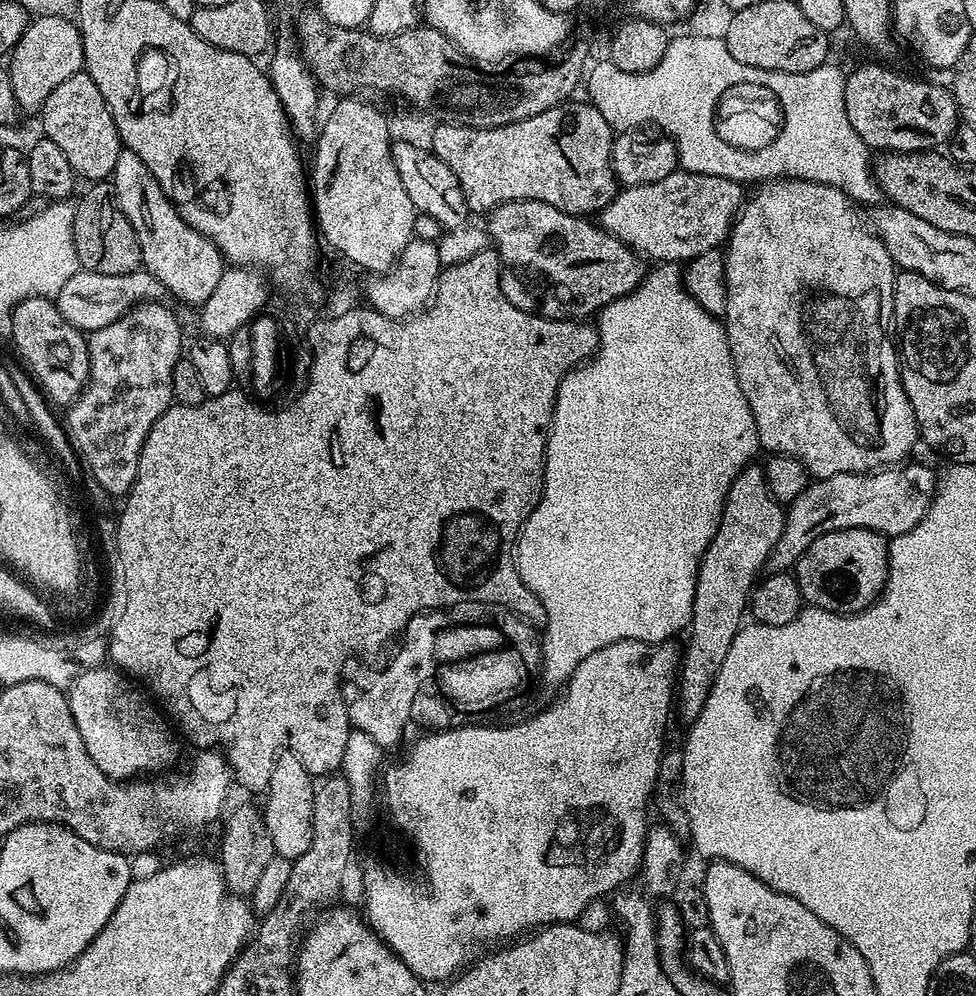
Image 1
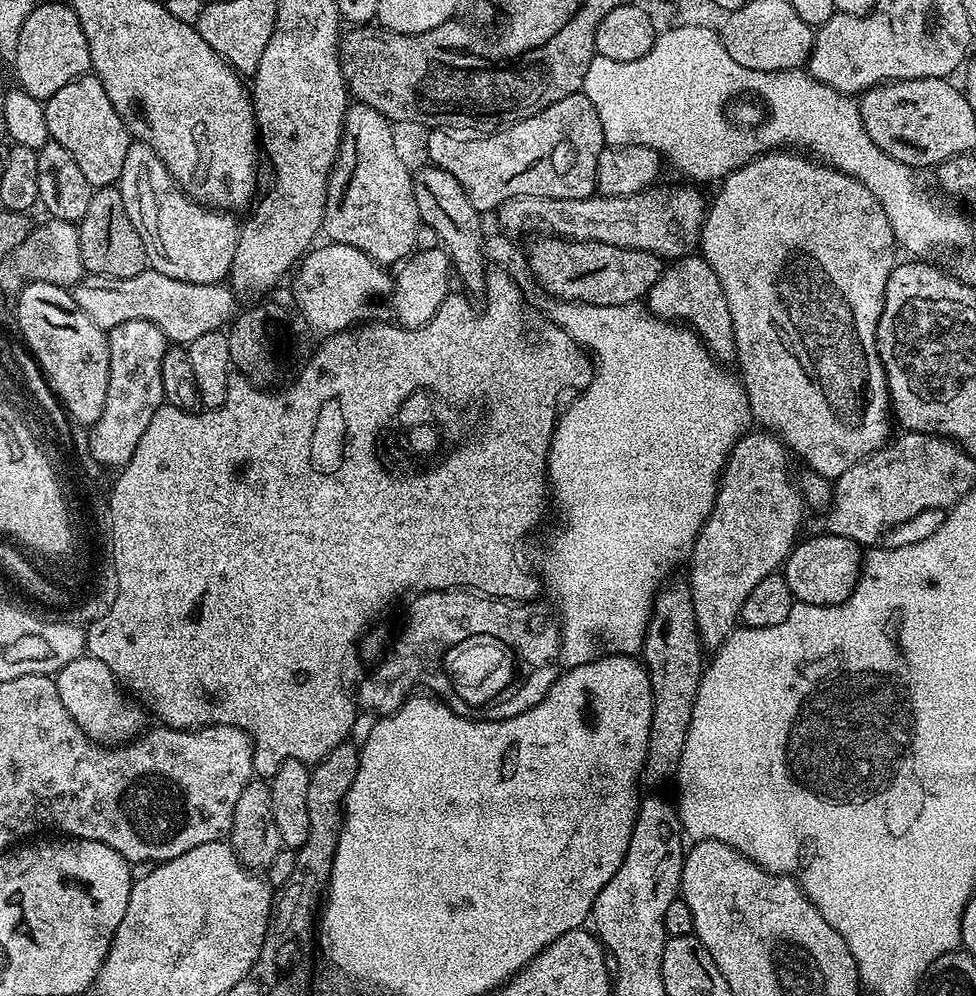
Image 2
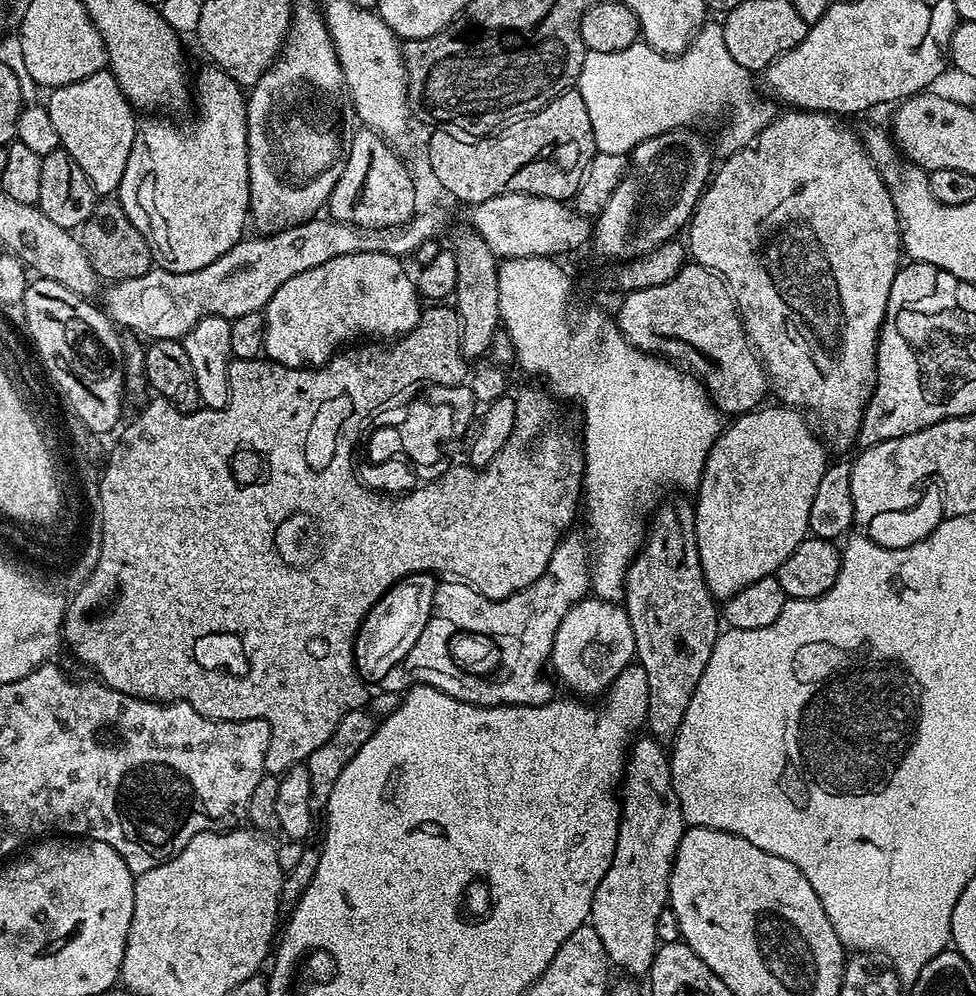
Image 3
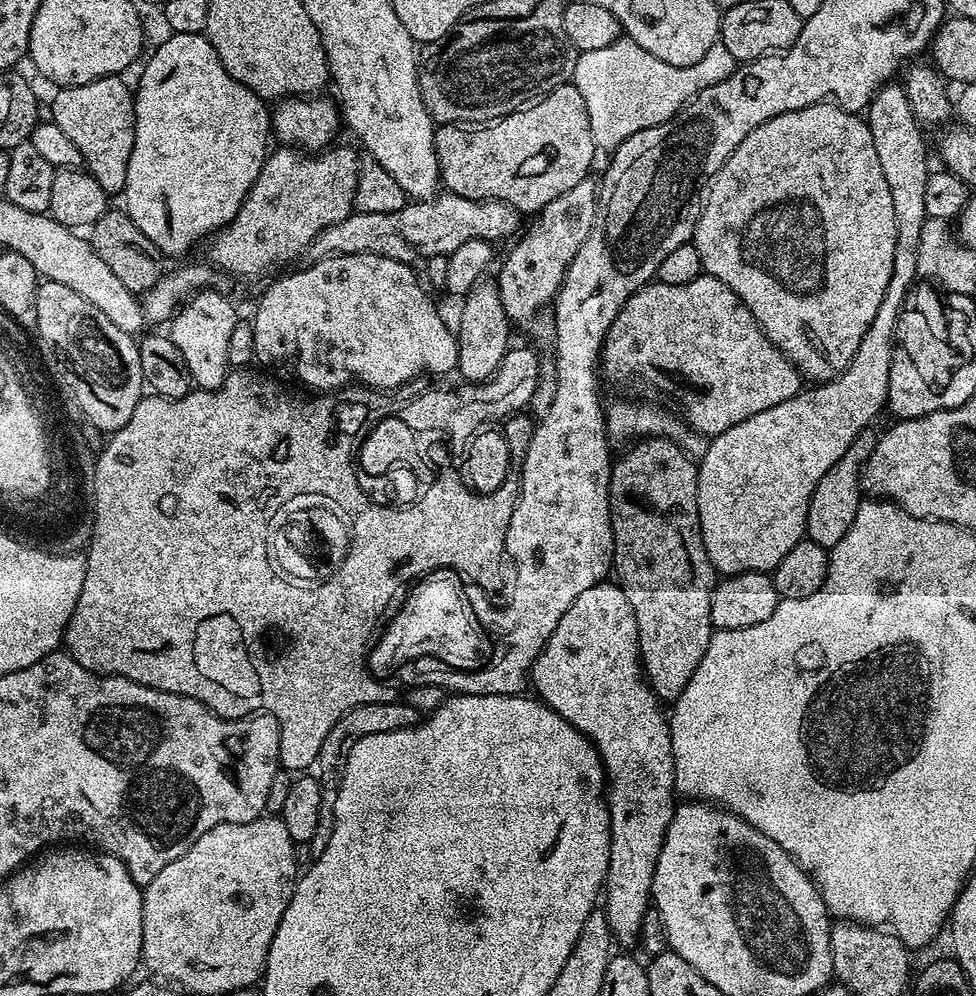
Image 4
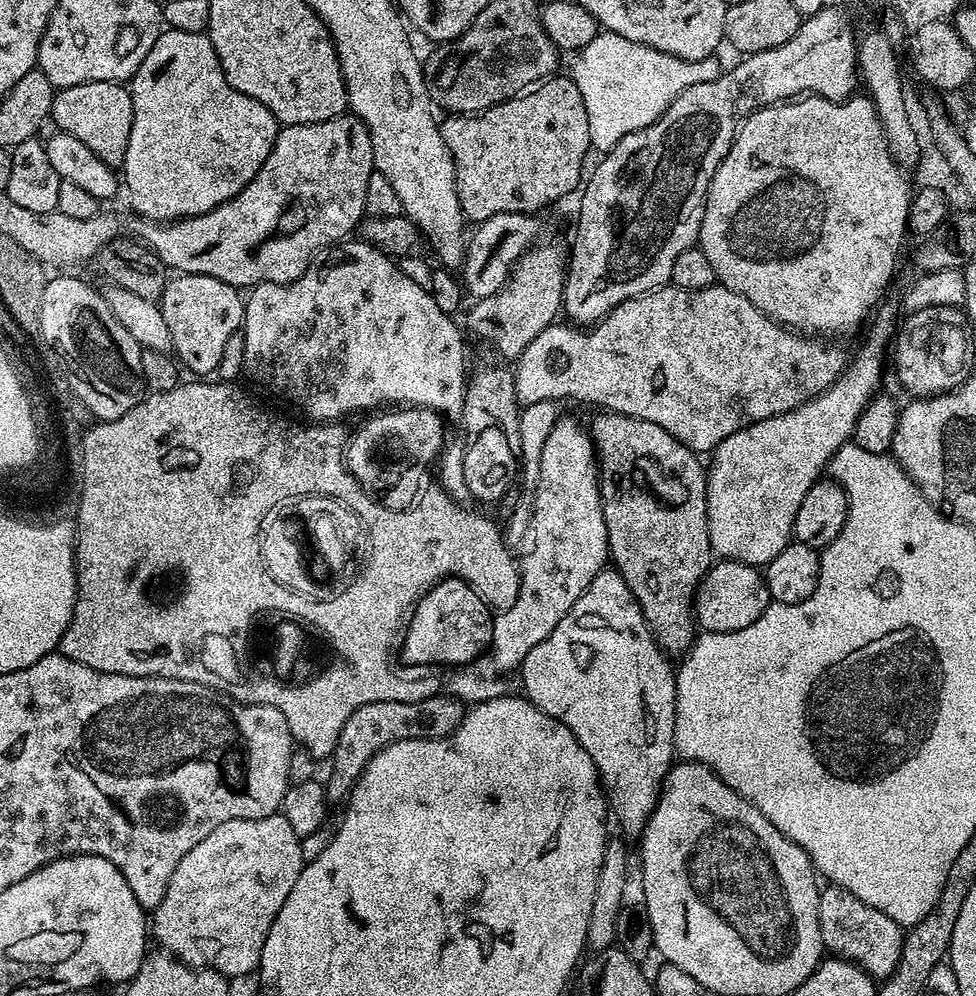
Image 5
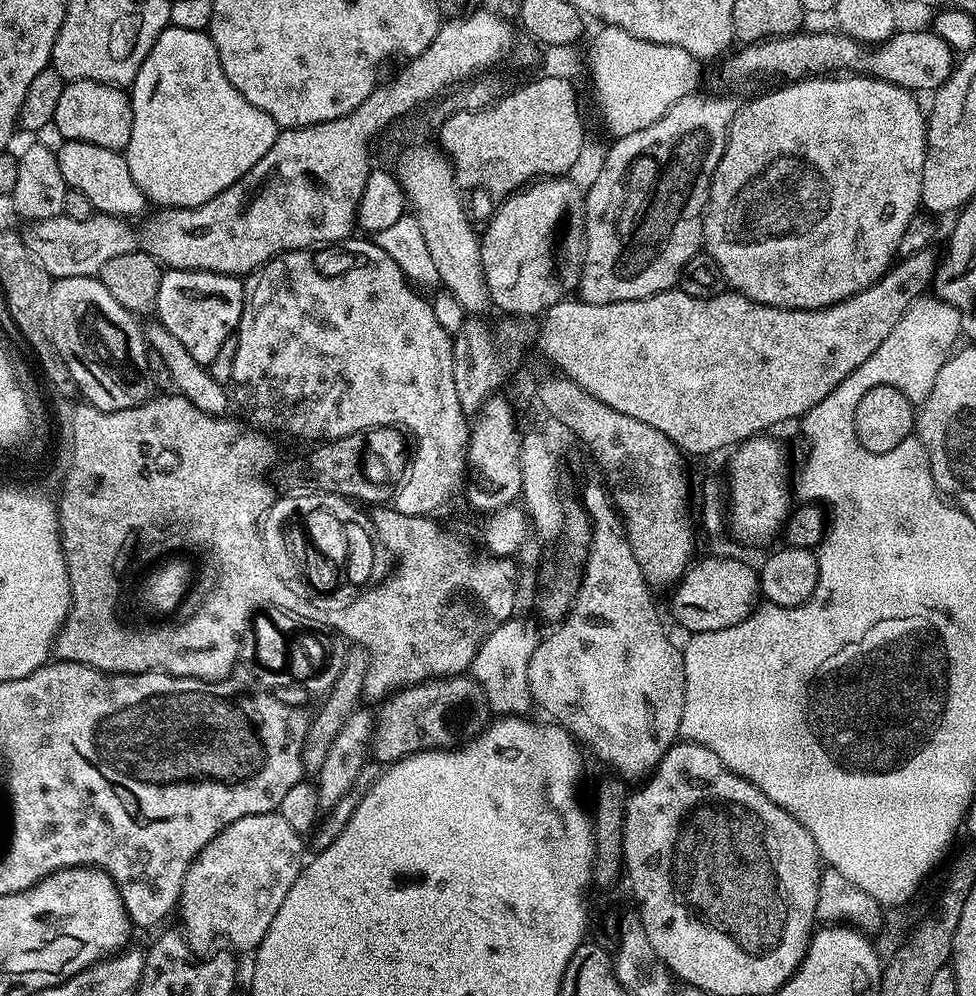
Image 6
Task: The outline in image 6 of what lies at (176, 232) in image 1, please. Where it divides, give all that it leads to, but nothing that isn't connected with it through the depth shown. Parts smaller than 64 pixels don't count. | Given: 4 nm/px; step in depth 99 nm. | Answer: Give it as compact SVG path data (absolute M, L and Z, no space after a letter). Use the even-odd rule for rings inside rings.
M169 26L164 29L162 34L158 34L150 54L142 62L138 74L132 79L130 99L132 101L132 129L130 130L130 142L128 147L123 149L122 155L124 161L130 166L130 178L134 178L138 190L142 190L147 201L152 203L153 200L154 203L160 204L158 206L161 209L197 208L210 202L210 198L214 198L218 194L222 194L222 190L234 186L234 182L238 182L238 178L242 178L242 174L246 174L246 170L250 170L250 166L254 166L254 162L258 162L258 158L262 158L262 154L266 154L266 150L270 150L270 146L274 146L274 138L278 131L274 118L270 118L270 114L258 110L258 106L250 106L250 102L246 102L246 98L242 98L242 94L238 94L238 90L234 90L234 86L230 86L230 78L226 78L226 74L222 70L222 62L218 58L218 50L207 32L182 30Z

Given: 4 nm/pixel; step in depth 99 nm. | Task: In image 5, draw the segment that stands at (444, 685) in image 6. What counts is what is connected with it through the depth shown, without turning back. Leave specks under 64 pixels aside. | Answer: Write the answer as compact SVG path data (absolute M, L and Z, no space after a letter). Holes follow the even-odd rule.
M443 694L426 698L421 704L370 702L366 706L358 706L358 710L354 710L354 714L346 718L346 726L342 726L342 734L338 734L338 742L330 757L332 773L326 779L329 801L343 801L364 773L370 758L386 746L403 740L437 740L448 736L460 725L465 711L464 704Z

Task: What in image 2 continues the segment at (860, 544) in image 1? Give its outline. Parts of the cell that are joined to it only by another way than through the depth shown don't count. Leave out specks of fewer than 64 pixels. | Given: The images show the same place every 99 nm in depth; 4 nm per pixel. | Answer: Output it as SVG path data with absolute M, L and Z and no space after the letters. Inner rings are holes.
M823 535L812 536L809 540L801 539L782 565L784 581L790 586L793 597L802 604L813 604L814 606L841 604L846 602L846 598L850 598L854 586L860 581L862 571L861 545L855 544L850 538L845 536Z

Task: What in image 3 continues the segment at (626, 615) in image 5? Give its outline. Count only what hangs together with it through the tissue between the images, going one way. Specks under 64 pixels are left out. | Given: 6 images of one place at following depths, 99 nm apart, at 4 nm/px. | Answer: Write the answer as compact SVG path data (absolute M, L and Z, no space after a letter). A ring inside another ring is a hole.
M585 598L562 618L562 626L554 634L550 668L556 671L555 679L572 691L569 693L580 698L600 698L625 666L633 663L635 655L634 630L630 630L630 618L623 603ZM651 738L639 740L631 745L624 765L620 829L614 846L612 865L610 870L606 870L606 878L598 882L598 890L594 890L590 917L592 928L598 930L598 938L602 938L602 946L609 961L624 971L621 973L632 978L647 977L654 962L654 954L658 947L655 926L658 925L658 916L668 904L668 879L672 873L678 842L682 842L682 834L686 827L682 806L672 785L672 766L665 745Z

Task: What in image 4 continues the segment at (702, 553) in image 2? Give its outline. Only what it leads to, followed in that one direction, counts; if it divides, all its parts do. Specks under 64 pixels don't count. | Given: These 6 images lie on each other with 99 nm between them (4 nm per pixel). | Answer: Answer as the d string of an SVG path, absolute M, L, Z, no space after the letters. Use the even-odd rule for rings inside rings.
M889 82L884 87L878 88L874 94L874 98L868 103L866 119L870 134L874 134L874 151L878 154L878 162L882 166L882 174L886 174L886 183L890 186L890 198L894 198L894 230L896 231L896 241L894 242L894 270L890 274L890 286L886 286L886 294L882 298L882 303L878 306L878 314L874 314L874 322L870 322L866 334L862 334L862 342L858 342L858 350L842 374L838 374L833 380L825 380L817 383L815 386L808 386L812 388L805 387L798 394L794 394L794 398L786 398L786 402L778 402L778 406L770 406L770 410L761 410L759 414L746 418L746 422L738 422L738 426L730 426L730 430L711 437L707 441L704 455L699 457L696 470L696 477L698 478L698 518L700 519L700 529L702 530L702 542L706 546L706 554L710 558L713 568L716 569L721 577L737 576L743 572L771 573L778 566L778 562L782 562L782 558L786 558L786 554L790 554L790 550L794 550L794 546L798 546L798 542L805 539L808 530L810 502L812 501L814 490L822 478L822 474L826 474L826 470L830 470L830 466L834 466L834 462L838 462L838 458L842 458L842 454L846 454L846 450L850 450L850 442L854 442L854 438L858 438L861 432L873 427L872 419L880 411L883 413L888 403L890 362L892 361L892 350L896 343L896 327L900 321L900 313L904 311L904 300L908 297L908 293L912 291L918 280L916 274L918 246L920 245L922 226L925 220L929 219L925 205L925 189L930 167L928 167L928 148L924 145L923 134L920 133L922 125L916 120L915 114L911 112L910 102L907 100L907 94L904 92L903 83Z

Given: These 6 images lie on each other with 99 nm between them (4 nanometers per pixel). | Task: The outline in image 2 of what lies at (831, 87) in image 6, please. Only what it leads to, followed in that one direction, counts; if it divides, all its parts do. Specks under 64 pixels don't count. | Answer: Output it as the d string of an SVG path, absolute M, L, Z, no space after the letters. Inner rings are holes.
M796 150L765 152L755 160L748 161L746 166L724 177L719 181L717 188L720 189L717 190L716 197L713 200L711 197L704 213L698 252L706 262L710 262L714 274L718 274L722 290L726 294L726 306L730 306L736 343L735 363L740 364L739 375L742 377L742 392L748 402L748 412L761 429L779 436L789 453L796 455L797 452L809 464L807 467L811 471L825 476L827 480L835 481L836 477L850 470L850 466L865 460L867 456L873 456L890 440L888 383L876 349L876 331L884 309L886 282L898 260L896 257L898 245L890 222L886 218L886 210L882 210L878 198L874 198L874 194L870 194L870 190L866 190L862 182Z

